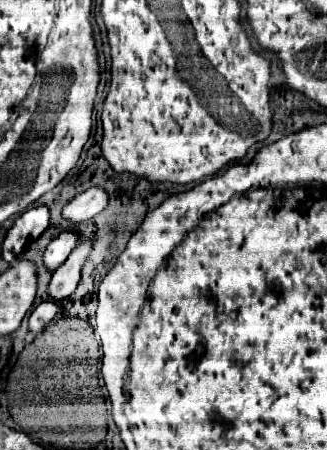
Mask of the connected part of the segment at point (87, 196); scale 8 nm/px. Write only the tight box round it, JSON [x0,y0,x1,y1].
[61,187,107,225]

